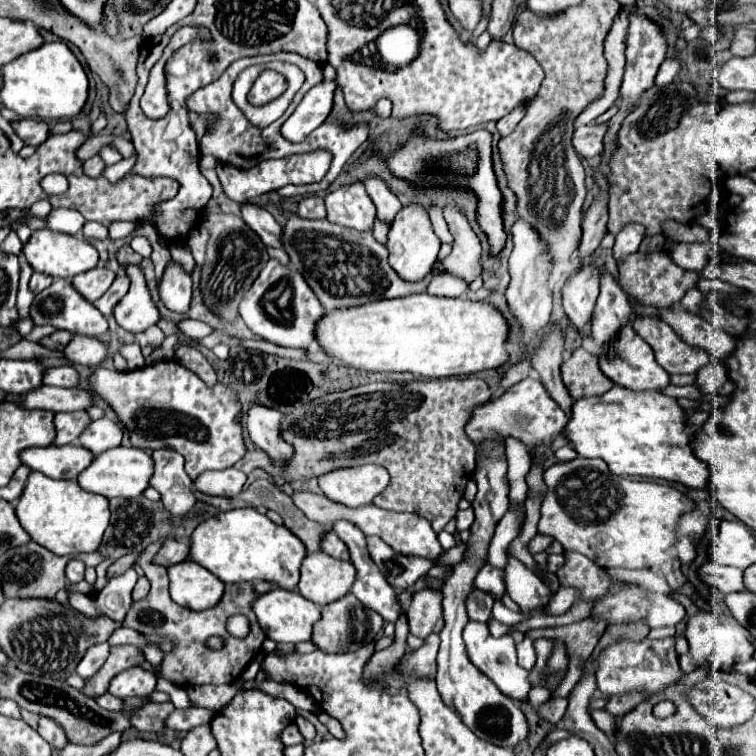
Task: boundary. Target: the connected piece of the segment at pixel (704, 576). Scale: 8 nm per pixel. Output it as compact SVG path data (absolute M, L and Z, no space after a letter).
M707 561L703 567L699 567L699 579L717 589L719 593L743 589L743 571L737 567L717 565L715 561Z

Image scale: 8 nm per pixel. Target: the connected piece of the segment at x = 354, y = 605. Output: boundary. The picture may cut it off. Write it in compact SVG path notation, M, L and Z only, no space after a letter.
M347 593L345 597L321 607L321 619L313 625L311 641L317 645L317 649L325 653L351 653L371 643L381 633L381 627L383 617L379 617L379 613L373 613L373 609L365 607L351 593Z

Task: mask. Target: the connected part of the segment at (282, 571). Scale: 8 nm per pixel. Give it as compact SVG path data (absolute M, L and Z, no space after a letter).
M251 507L225 511L205 519L191 535L189 559L209 569L223 583L271 581L283 589L295 591L303 557L305 545L285 525L275 525Z

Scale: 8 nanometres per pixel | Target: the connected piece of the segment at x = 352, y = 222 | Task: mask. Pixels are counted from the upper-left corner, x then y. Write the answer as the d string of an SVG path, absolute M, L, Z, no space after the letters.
M363 183L341 187L325 197L327 219L335 225L343 225L355 231L373 231L375 205L369 201Z

